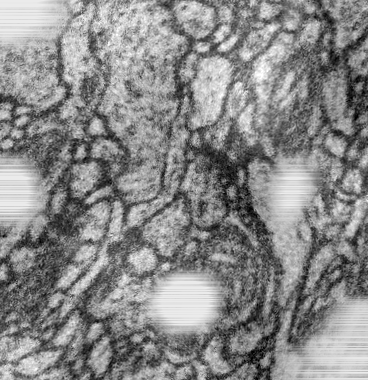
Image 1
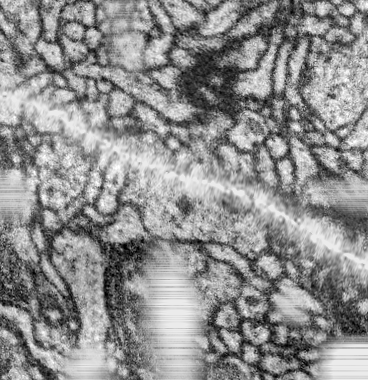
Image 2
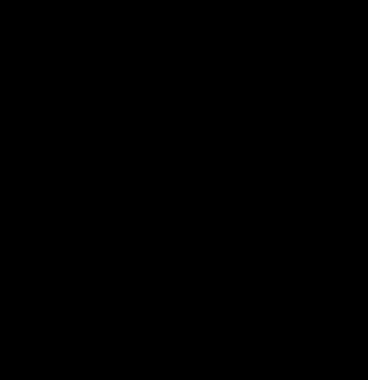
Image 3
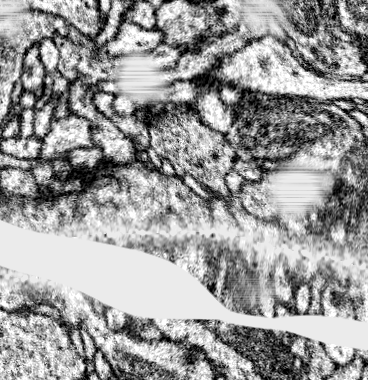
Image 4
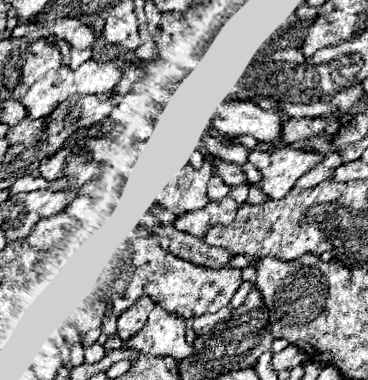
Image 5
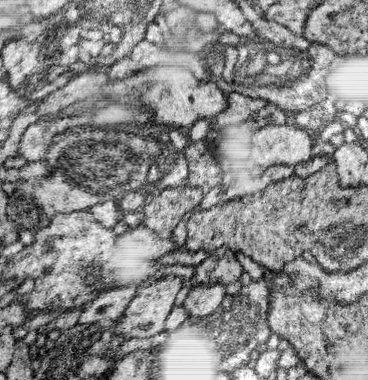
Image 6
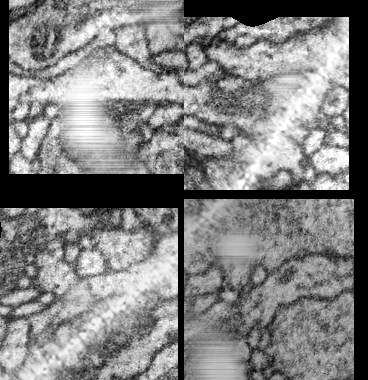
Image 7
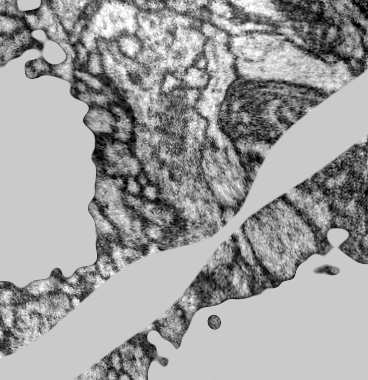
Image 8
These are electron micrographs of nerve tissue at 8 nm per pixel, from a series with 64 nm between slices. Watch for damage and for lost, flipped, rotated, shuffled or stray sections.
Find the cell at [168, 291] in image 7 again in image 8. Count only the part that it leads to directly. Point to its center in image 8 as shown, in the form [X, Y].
[173, 142]

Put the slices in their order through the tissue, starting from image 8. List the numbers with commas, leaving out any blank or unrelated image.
8, 2, 4, 7, 1, 6, 5

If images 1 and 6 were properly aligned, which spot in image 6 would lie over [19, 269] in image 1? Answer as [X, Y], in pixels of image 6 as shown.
[102, 355]

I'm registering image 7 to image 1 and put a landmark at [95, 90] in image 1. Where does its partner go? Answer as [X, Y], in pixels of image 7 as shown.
[284, 269]

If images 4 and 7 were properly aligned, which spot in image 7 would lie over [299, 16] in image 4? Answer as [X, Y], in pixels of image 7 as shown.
[76, 6]

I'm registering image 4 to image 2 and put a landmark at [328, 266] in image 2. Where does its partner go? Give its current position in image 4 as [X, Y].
[225, 328]

